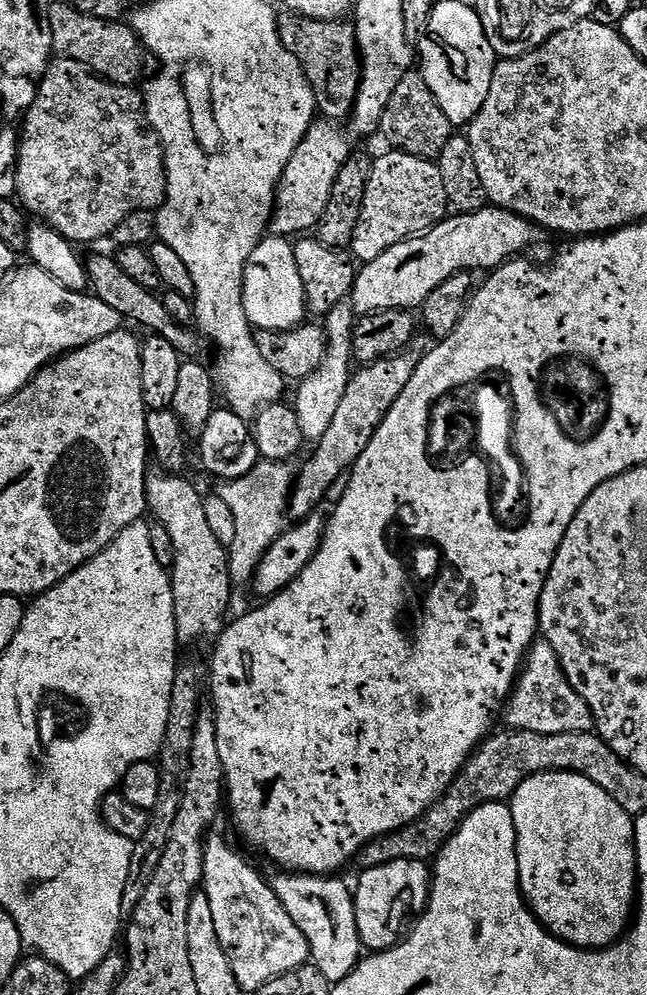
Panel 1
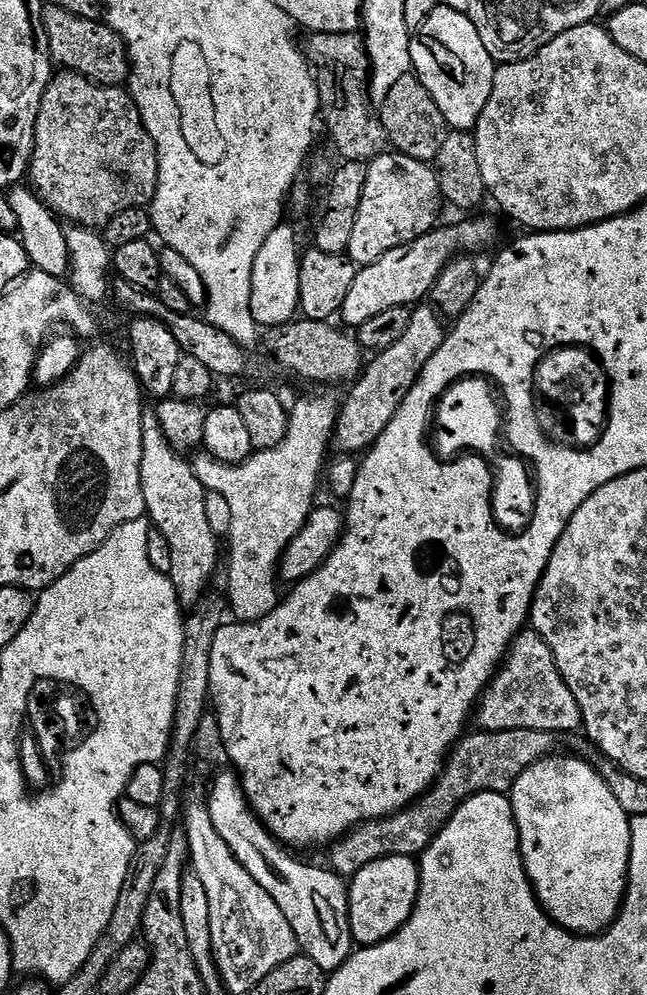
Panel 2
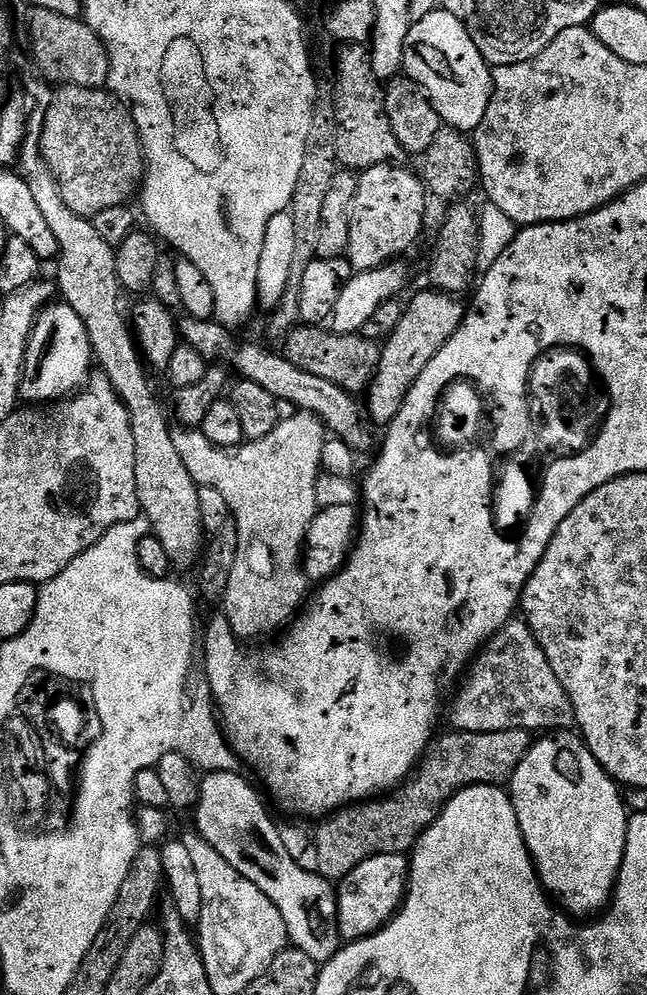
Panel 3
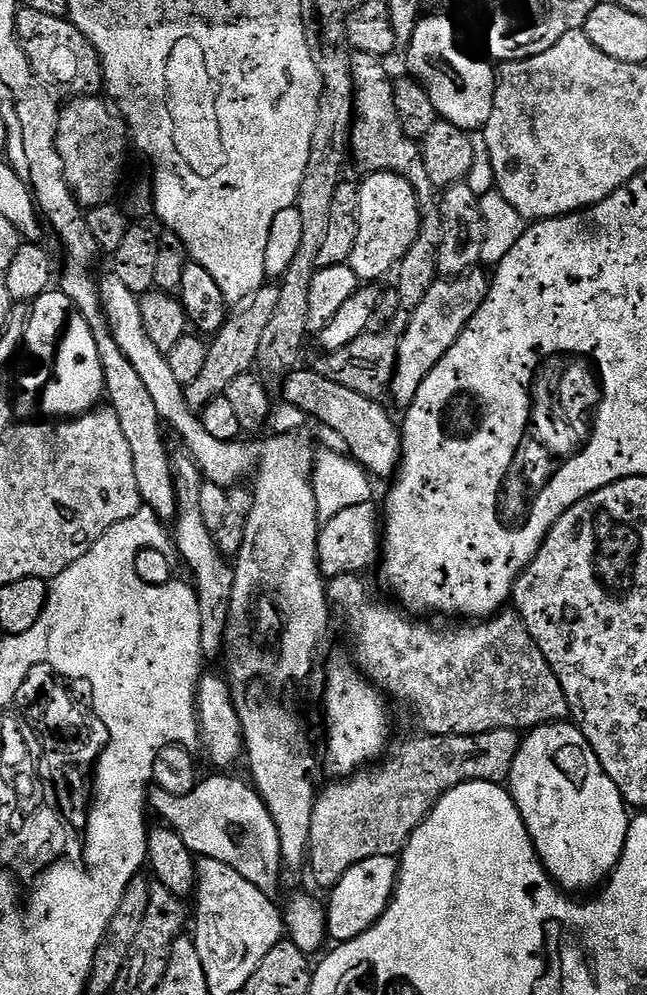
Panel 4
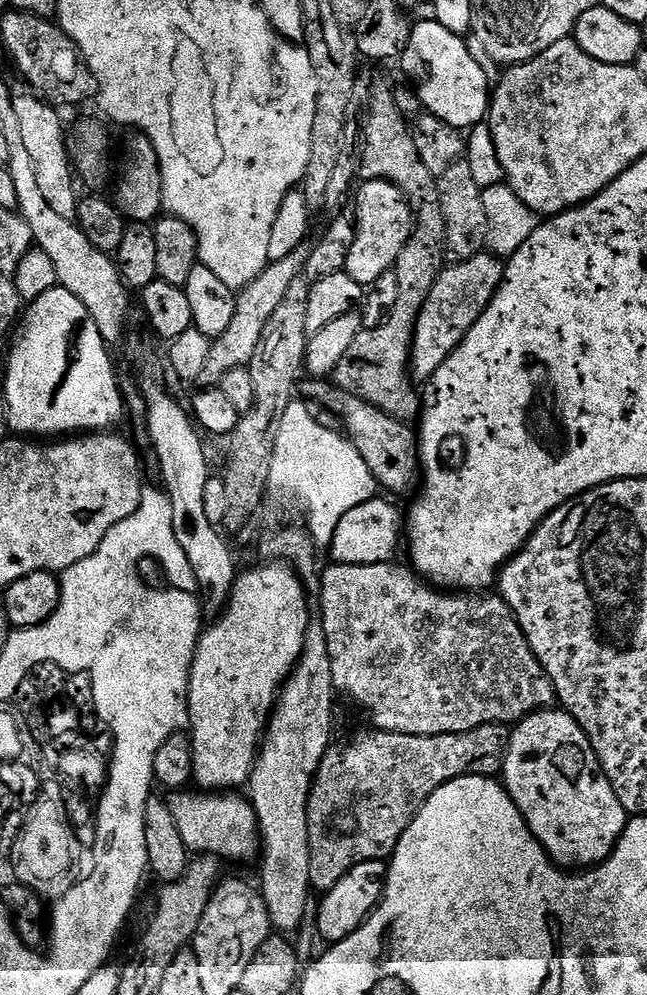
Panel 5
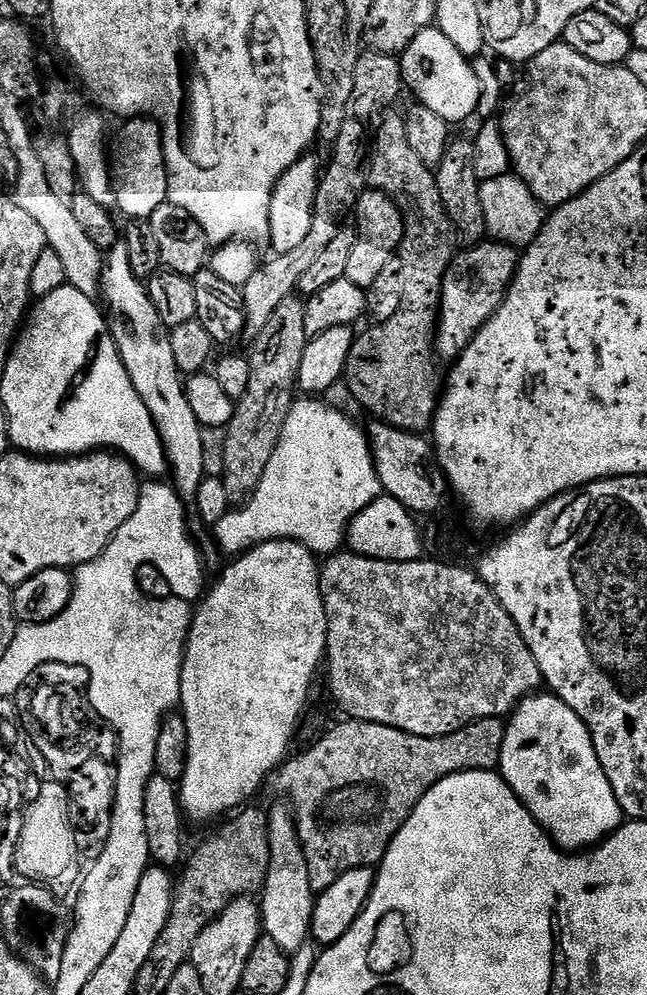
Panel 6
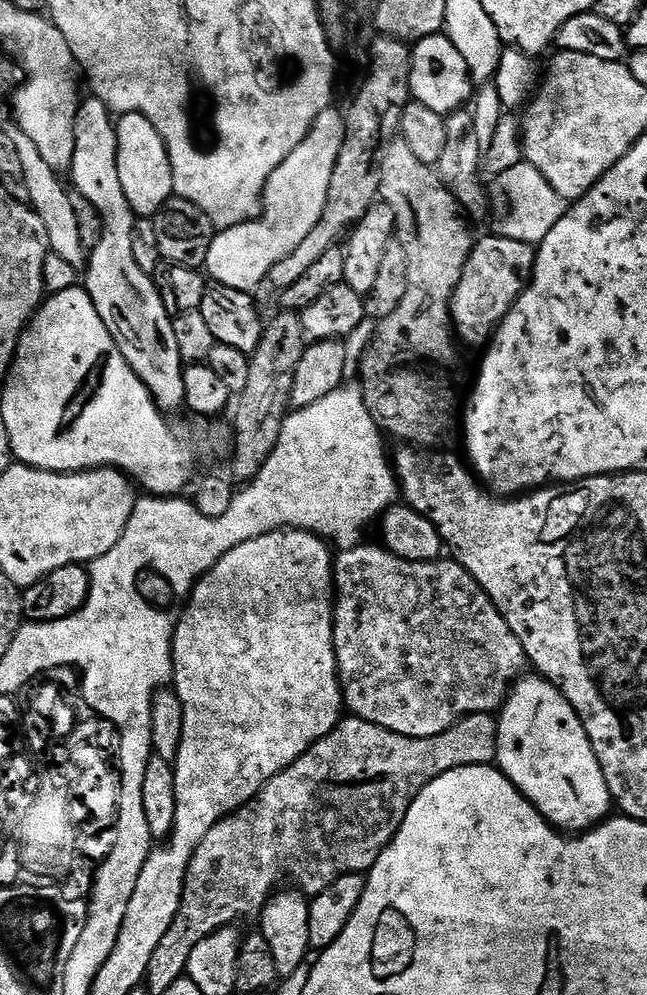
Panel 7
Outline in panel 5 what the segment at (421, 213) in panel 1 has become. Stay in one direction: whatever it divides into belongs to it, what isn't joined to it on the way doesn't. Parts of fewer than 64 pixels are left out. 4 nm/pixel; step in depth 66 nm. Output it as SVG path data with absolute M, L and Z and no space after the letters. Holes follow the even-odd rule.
M367 180L360 185L356 200L358 218L355 219L356 236L354 246L351 247L347 258L345 272L365 288L391 271L395 265L398 254L405 248L410 238L415 217L409 207L407 196L400 188L385 180Z

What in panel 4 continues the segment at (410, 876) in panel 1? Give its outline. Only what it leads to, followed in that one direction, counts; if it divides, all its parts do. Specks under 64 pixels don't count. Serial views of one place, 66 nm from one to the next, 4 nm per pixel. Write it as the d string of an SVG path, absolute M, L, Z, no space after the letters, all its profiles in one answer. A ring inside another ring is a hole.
M375 856L358 862L358 866L350 866L346 874L327 893L326 911L328 913L327 939L336 944L344 944L348 940L358 938L390 906L393 894L396 893L396 879L400 877L400 865L395 856Z

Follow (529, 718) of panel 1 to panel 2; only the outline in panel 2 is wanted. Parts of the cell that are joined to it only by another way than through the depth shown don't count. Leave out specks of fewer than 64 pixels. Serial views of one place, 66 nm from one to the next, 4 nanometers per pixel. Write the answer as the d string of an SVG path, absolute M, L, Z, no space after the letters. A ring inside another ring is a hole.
M531 630L516 635L499 672L480 697L474 720L485 732L546 730L557 734L579 733L584 722L578 702L574 694L570 694L570 686L566 686L558 662L554 662L550 646L546 646L544 639Z

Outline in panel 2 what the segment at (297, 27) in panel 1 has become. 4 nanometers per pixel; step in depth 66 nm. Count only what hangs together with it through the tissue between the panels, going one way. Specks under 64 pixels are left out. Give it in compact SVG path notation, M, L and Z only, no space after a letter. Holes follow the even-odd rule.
M360 32L350 34L312 34L307 37L306 59L308 67L315 70L316 85L320 95L322 109L322 124L328 127L336 148L340 151L339 159L359 160L369 162L376 156L381 156L389 151L390 145L383 126L380 124L379 115L374 111L370 95L369 80L372 78L372 64L367 54L367 46Z

